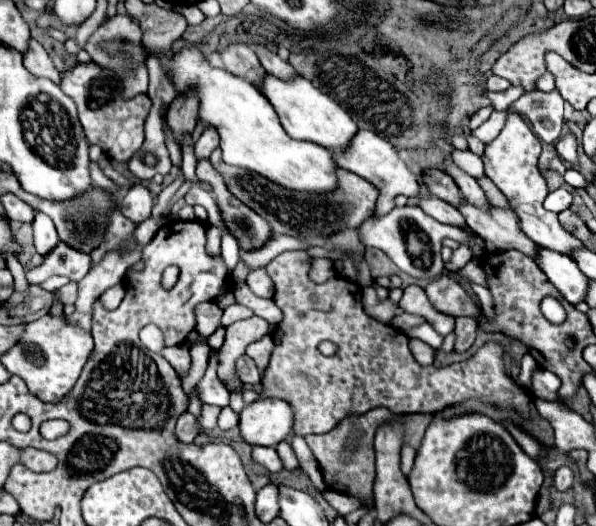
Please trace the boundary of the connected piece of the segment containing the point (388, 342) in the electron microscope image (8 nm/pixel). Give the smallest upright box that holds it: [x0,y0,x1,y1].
[260,250,530,436]

